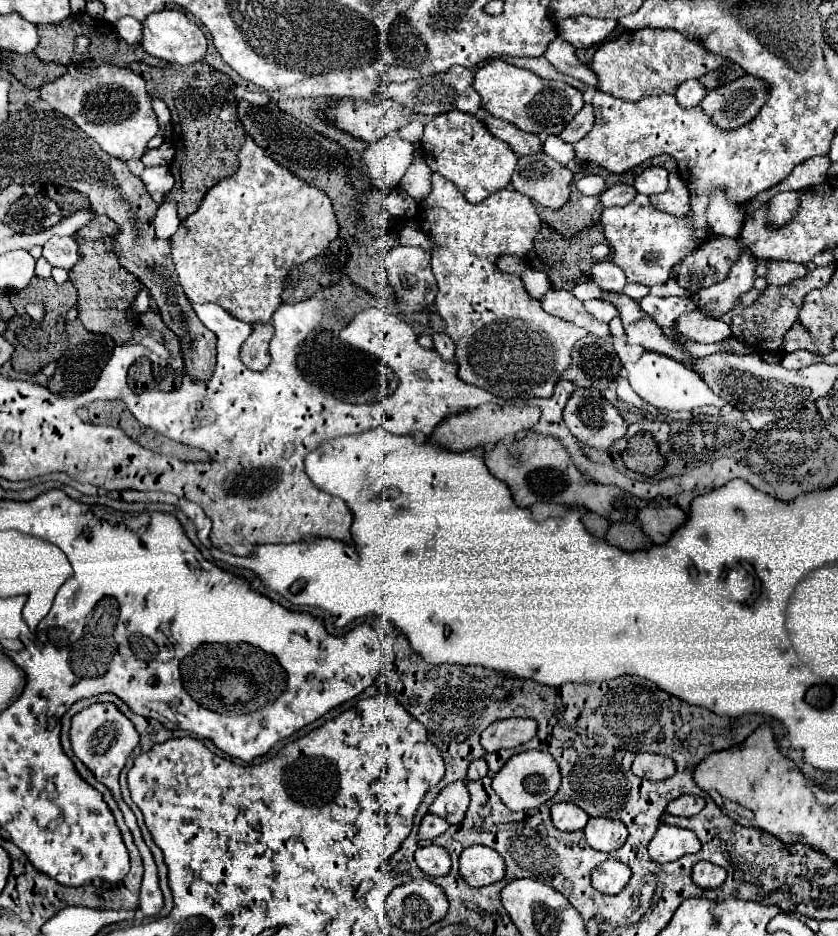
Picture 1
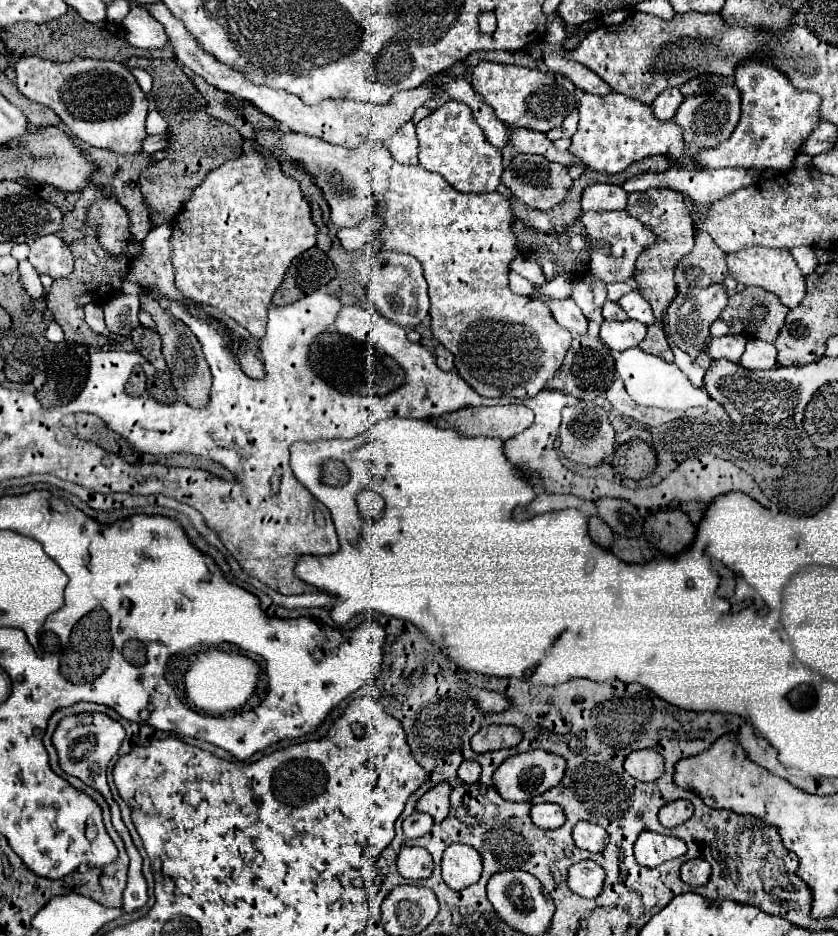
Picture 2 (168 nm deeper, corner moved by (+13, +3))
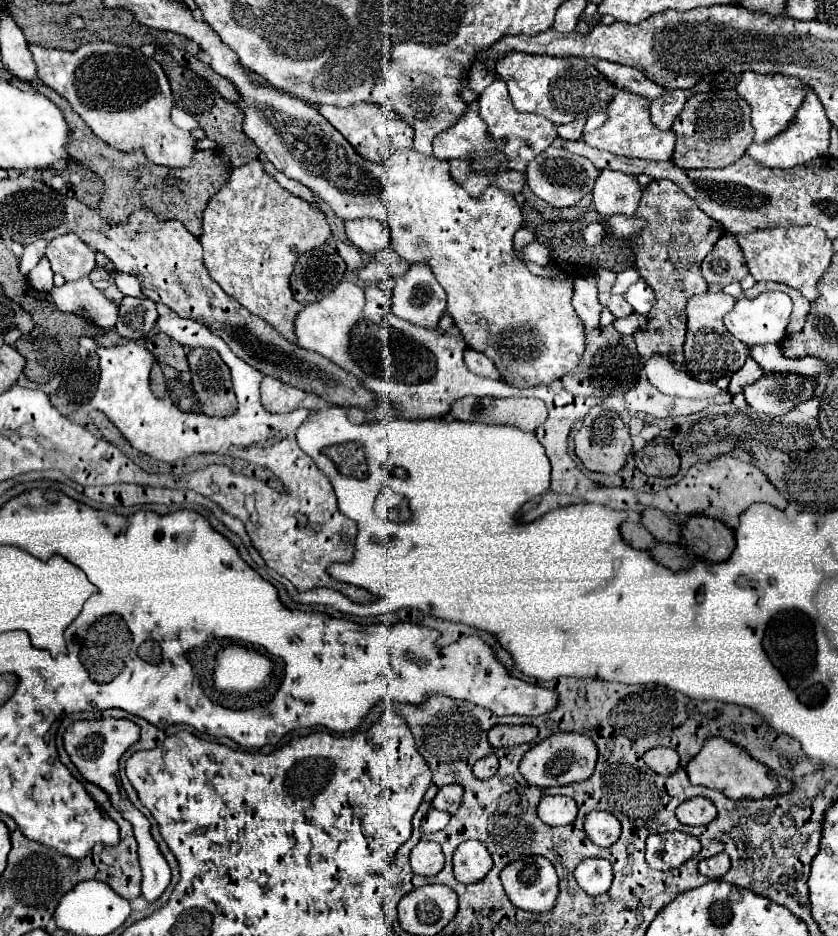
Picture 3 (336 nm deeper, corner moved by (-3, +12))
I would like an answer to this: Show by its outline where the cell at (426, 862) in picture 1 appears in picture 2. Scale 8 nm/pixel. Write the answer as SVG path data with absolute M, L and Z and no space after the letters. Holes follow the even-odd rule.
M404 846L398 854L398 872L408 880L422 880L432 874L432 856L424 848Z

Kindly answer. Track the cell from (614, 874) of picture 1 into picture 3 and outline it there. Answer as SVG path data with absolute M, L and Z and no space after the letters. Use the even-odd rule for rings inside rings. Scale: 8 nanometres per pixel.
M584 859L576 871L574 877L578 881L578 885L588 893L588 895L602 895L610 889L612 885L612 865L608 859Z

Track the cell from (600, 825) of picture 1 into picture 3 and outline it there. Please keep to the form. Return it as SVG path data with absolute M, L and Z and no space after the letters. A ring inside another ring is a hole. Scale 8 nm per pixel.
M592 811L586 815L584 831L592 843L600 847L610 847L620 837L620 823L614 819L614 815L606 811Z

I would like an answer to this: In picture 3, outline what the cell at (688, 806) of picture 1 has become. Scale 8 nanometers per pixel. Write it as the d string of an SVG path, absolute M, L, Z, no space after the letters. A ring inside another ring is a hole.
M696 797L680 803L676 809L676 817L684 825L706 825L716 817L716 807L710 799Z

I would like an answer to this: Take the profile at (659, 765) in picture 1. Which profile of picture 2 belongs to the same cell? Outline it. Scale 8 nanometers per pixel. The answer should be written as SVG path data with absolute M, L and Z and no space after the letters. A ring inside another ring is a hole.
M634 750L624 762L624 770L642 782L654 782L664 774L664 760L656 750Z

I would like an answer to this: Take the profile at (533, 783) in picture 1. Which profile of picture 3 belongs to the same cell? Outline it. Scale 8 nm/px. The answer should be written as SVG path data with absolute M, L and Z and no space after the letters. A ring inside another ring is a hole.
M554 733L548 739L534 745L520 761L522 777L540 789L556 787L556 785L570 785L574 781L584 781L592 775L594 765L598 759L596 745L590 737L580 733Z

